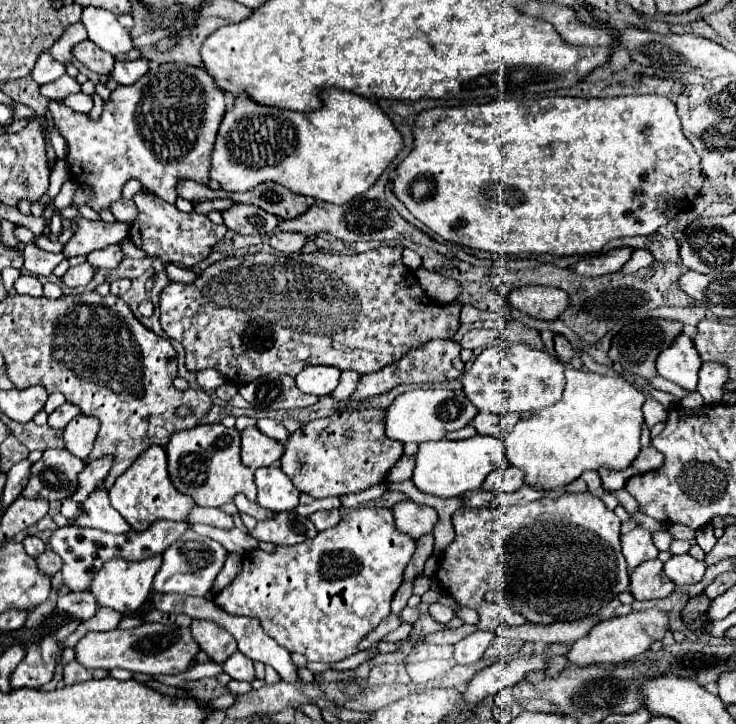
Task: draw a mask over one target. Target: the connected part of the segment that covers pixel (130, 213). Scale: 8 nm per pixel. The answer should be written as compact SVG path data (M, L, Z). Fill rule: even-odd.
M128 180L128 184L124 184L122 196L110 206L110 212L114 214L116 220L122 222L132 222L136 218L136 204L134 204L134 194L142 190L142 184L138 180Z

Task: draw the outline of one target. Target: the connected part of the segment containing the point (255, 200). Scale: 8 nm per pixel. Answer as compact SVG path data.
M260 184L256 188L252 188L252 192L244 192L244 194L232 194L228 196L234 202L242 202L242 204L254 204L260 206L262 210L278 216L280 220L292 220L298 218L300 214L304 214L310 204L314 202L312 198L288 192L286 188L282 188L280 184Z

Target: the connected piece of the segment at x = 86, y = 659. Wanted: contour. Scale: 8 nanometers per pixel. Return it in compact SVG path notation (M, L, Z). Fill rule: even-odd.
M142 624L132 630L110 630L110 632L90 632L76 644L76 660L84 668L126 668L144 674L180 674L186 672L200 652L200 646L190 634L190 628L176 624Z

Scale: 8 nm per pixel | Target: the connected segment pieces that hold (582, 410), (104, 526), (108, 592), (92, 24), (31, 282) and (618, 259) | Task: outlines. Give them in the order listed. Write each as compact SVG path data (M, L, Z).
M568 362L564 366L566 366L566 388L560 402L548 408L524 412L518 424L510 430L510 434L504 440L510 464L522 468L526 474L524 482L544 490L562 488L572 480L576 480L584 470L598 470L600 466L612 470L628 468L642 448L640 446L640 434L644 426L642 406L646 402L646 396L620 376L600 376L596 372L584 372L572 368Z
M94 490L88 496L88 500L84 502L84 512L80 514L76 524L86 526L86 528L104 530L110 534L126 534L130 530L130 526L120 516L120 512L112 508L106 490Z
M160 554L146 558L146 560L138 560L138 562L128 562L124 558L112 558L100 568L96 578L92 580L90 590L96 596L100 606L112 608L120 614L132 614L132 612L136 612L136 608L140 608L148 600L150 590L152 590L152 580L154 580L156 572L160 570L160 566L162 566Z
M94 6L84 8L82 24L86 26L88 40L92 40L96 46L110 52L112 56L126 54L134 48L130 30L124 28L118 22L118 18L108 10L94 8Z
M20 276L14 284L14 290L18 294L28 294L28 296L42 296L42 284L36 276Z
M622 246L622 248L616 248L616 250L610 250L606 254L596 254L596 256L588 256L588 258L582 258L578 264L572 266L572 270L576 274L582 274L582 276L602 276L602 274L612 274L612 272L618 272L632 256L634 248L630 246Z

